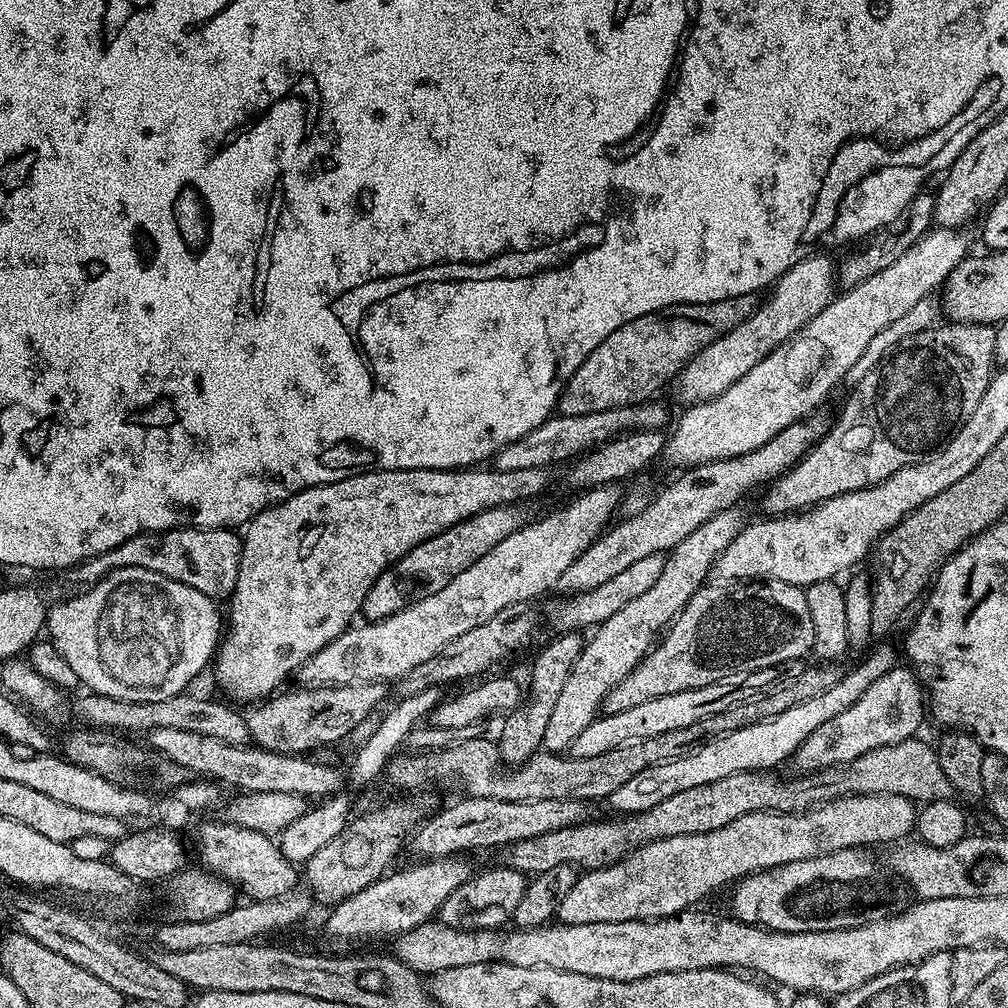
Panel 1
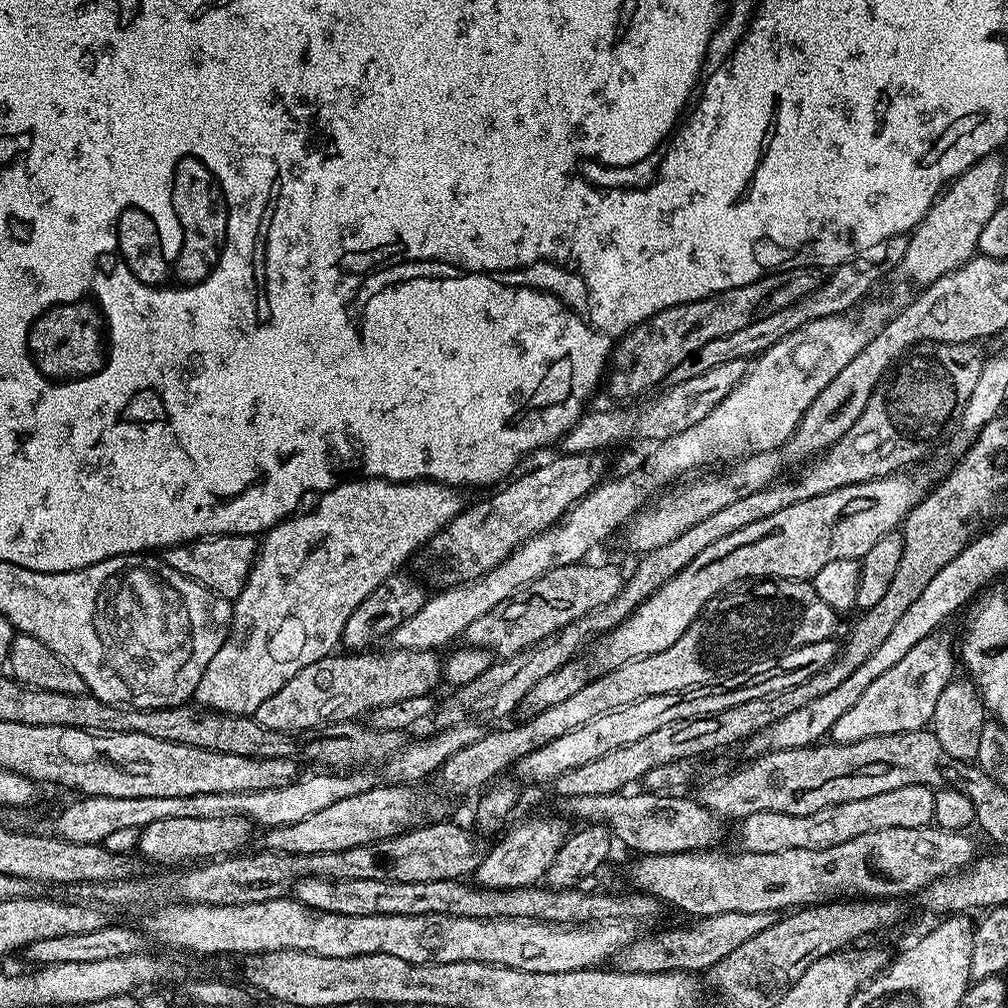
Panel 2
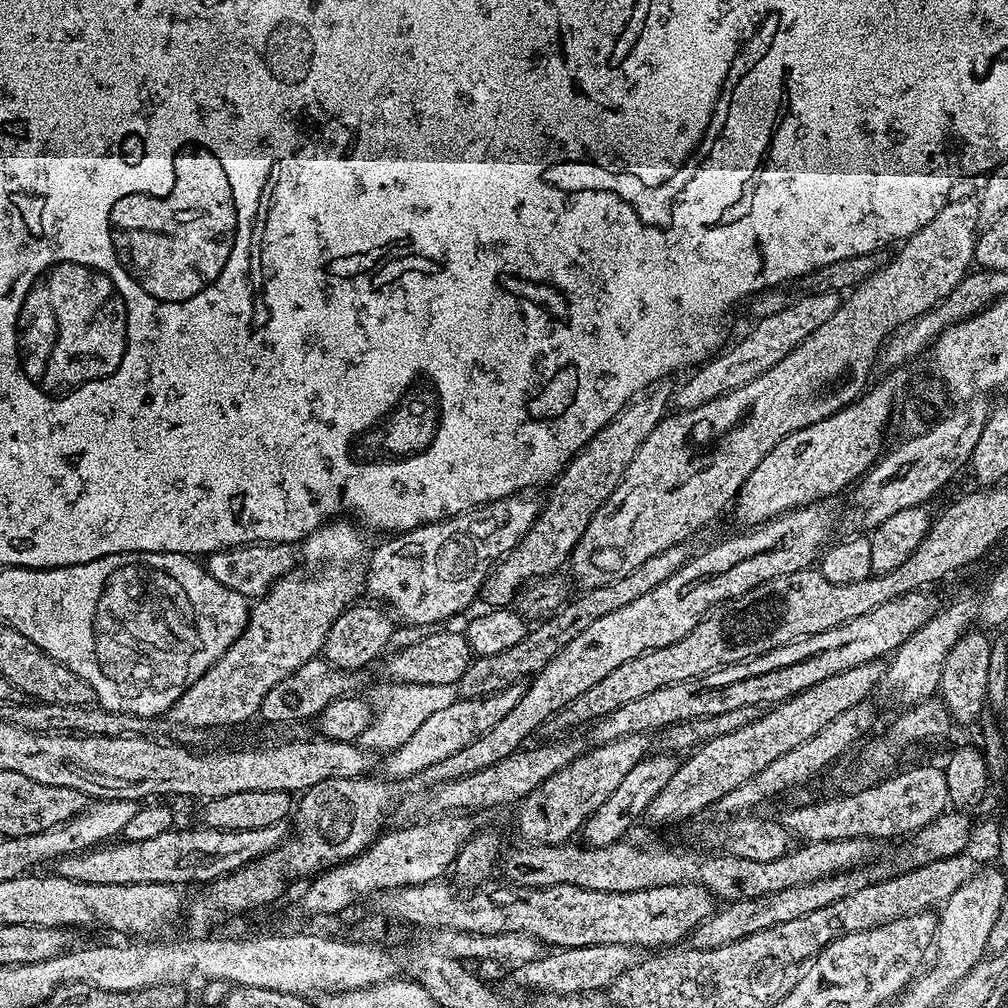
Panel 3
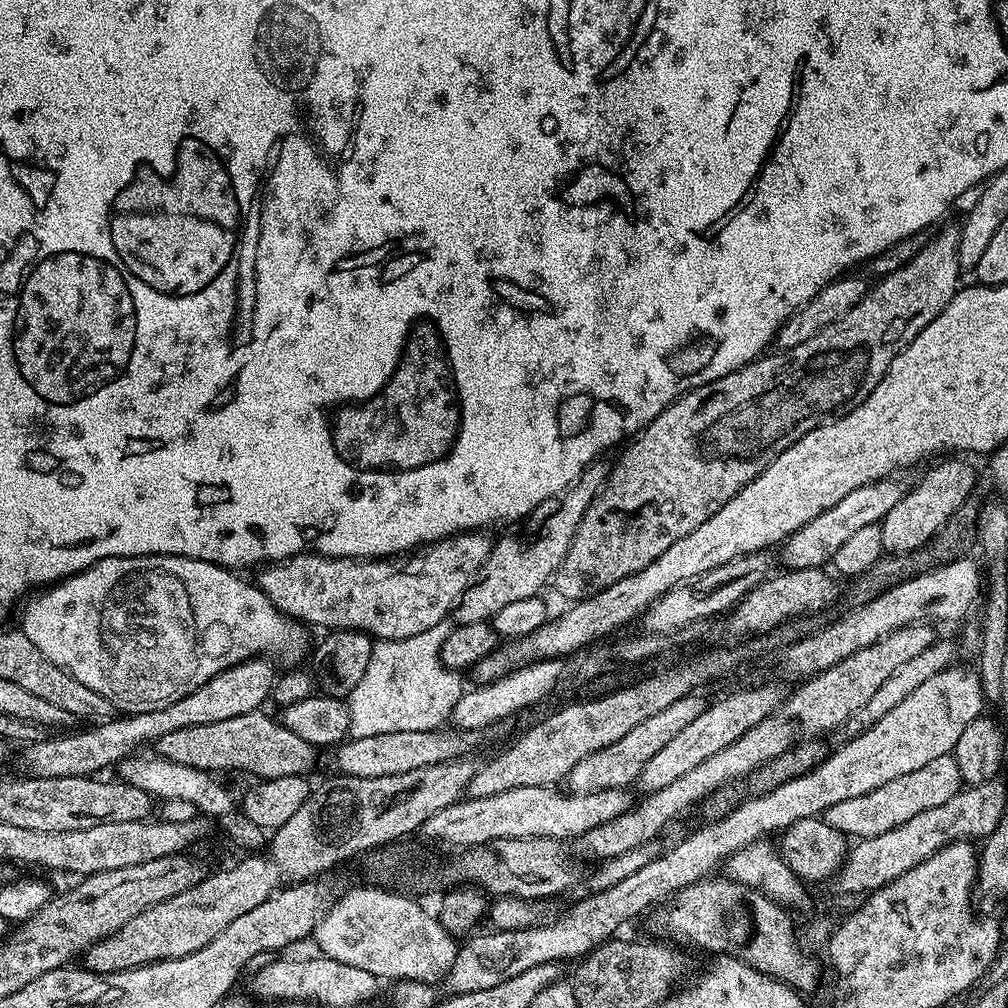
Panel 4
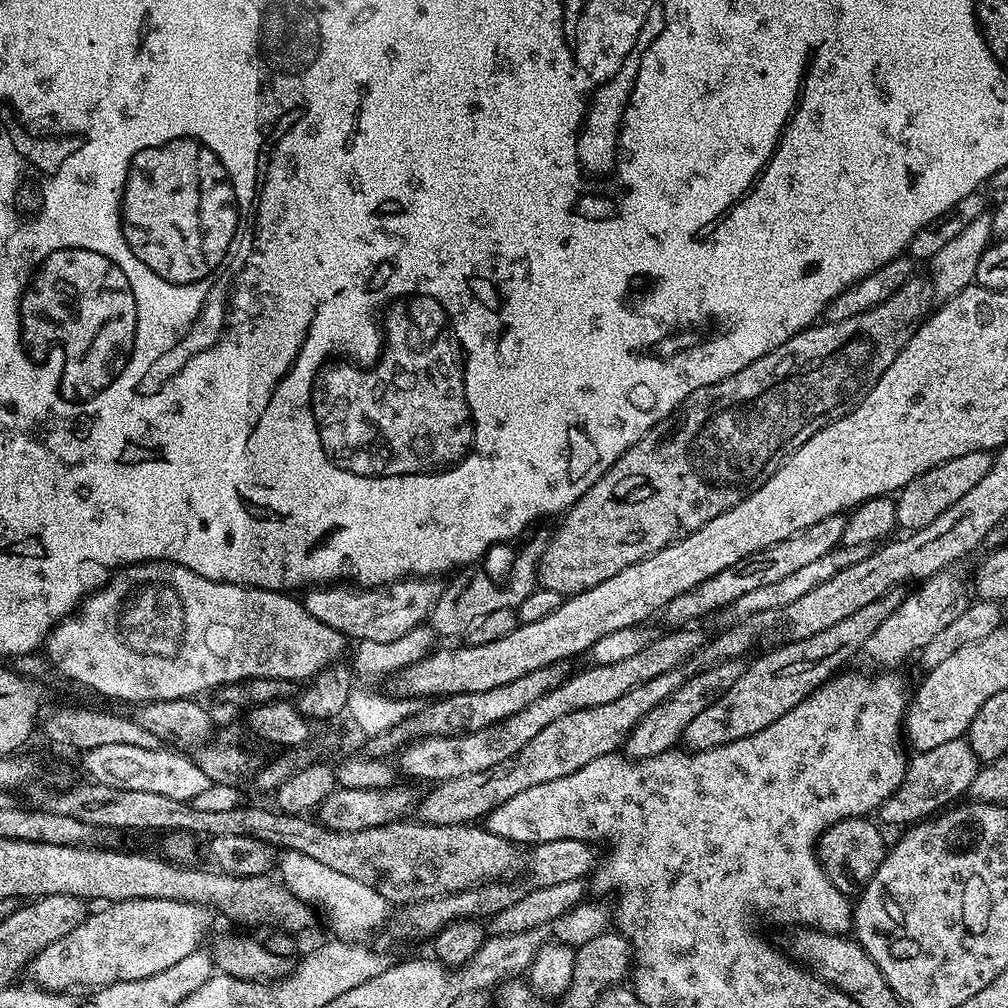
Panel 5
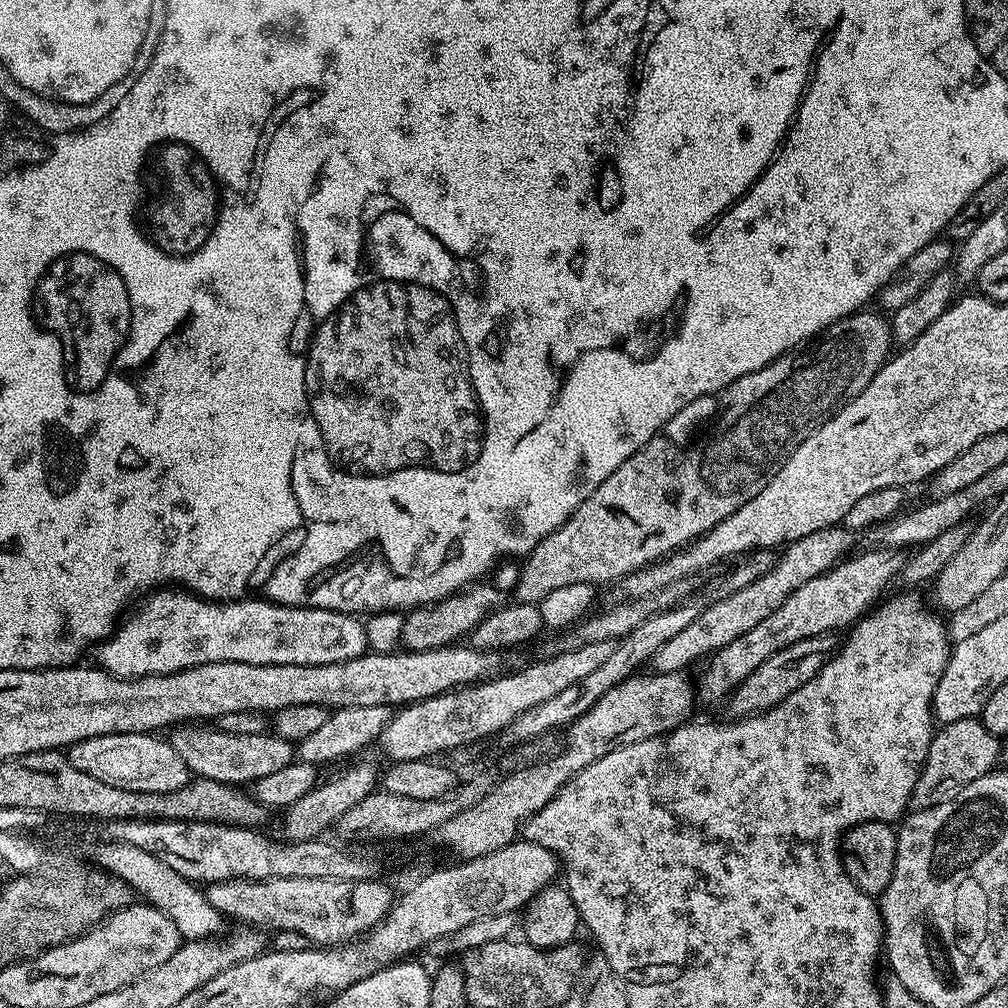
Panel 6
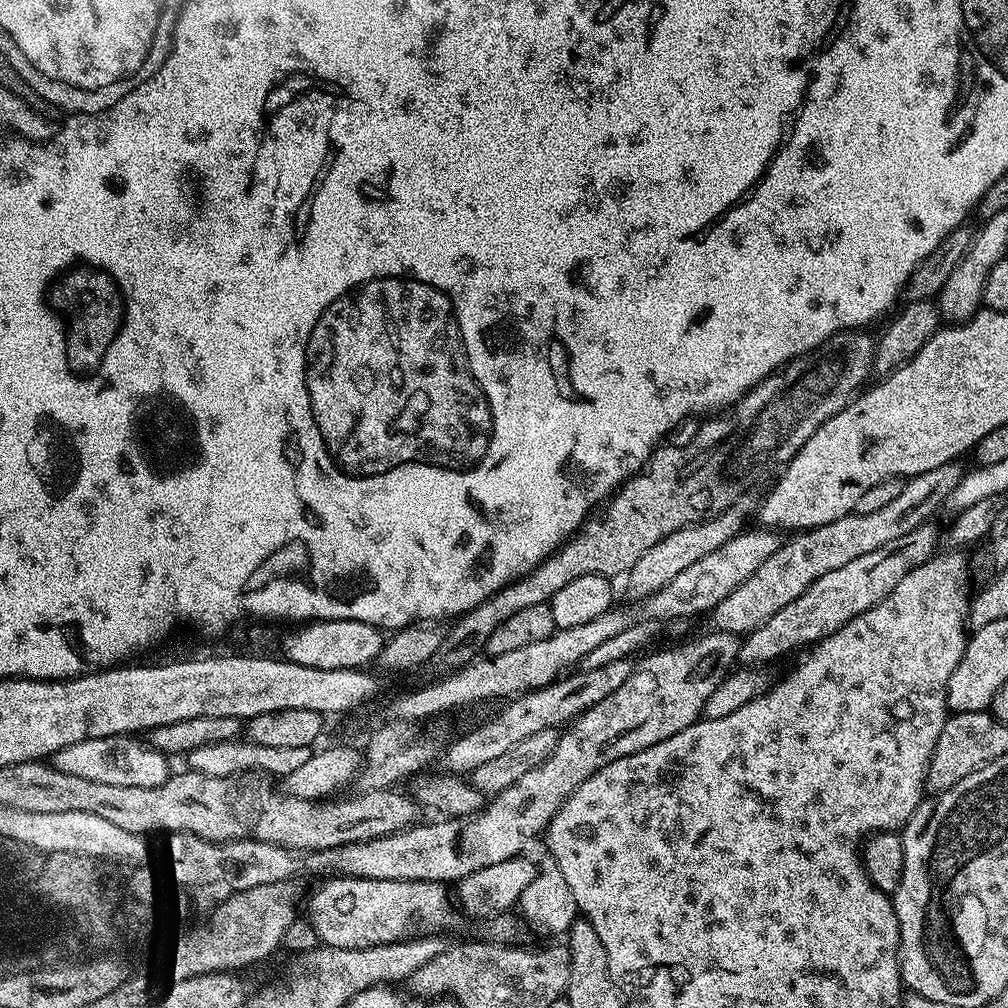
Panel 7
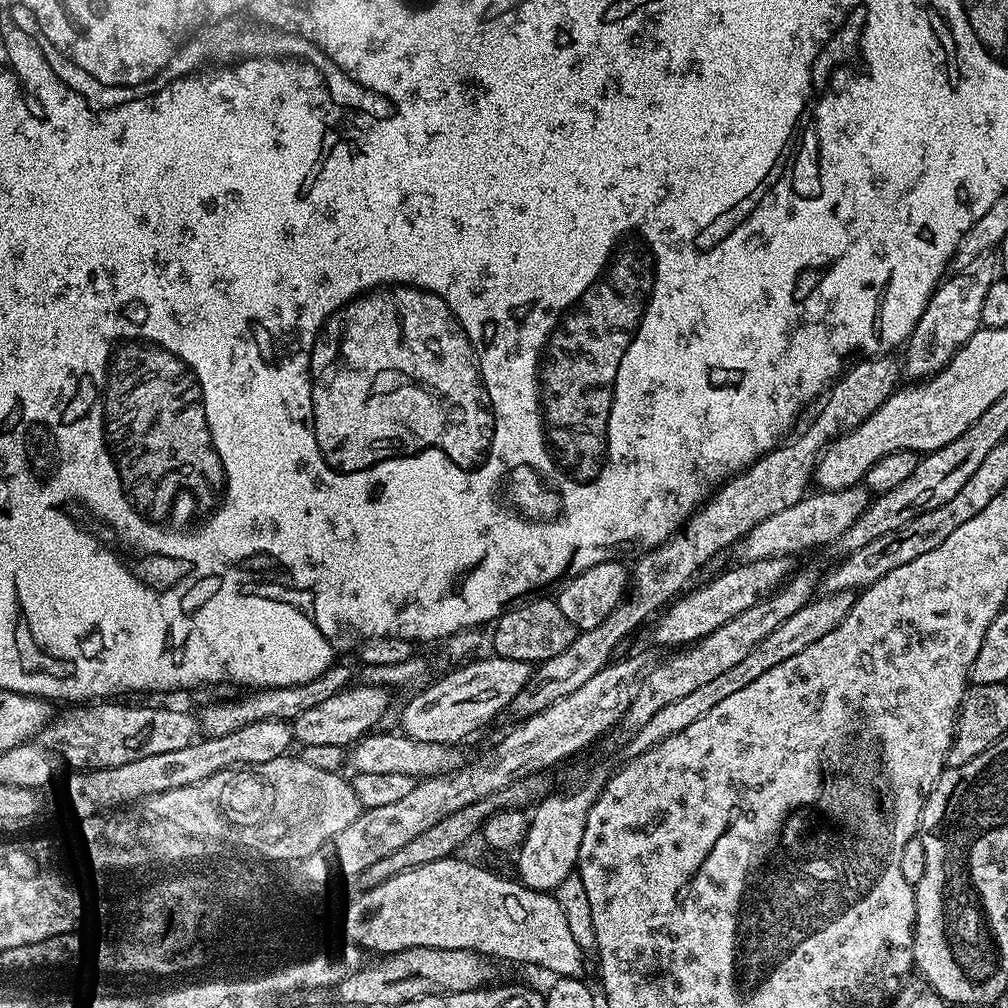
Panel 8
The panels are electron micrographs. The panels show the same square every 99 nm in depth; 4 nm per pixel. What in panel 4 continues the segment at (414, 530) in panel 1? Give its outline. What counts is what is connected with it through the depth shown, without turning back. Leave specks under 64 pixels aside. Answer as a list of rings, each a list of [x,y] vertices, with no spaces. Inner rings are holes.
[[[253,658],[240,664],[222,670],[210,682],[198,686],[186,698],[166,706],[162,710],[149,712],[133,712],[120,714],[107,722],[96,722],[82,732],[71,731],[62,738],[45,737],[42,742],[27,745],[24,752],[24,770],[34,777],[75,776],[95,777],[103,768],[110,769],[120,761],[139,753],[143,744],[151,745],[154,740],[164,734],[173,733],[186,726],[201,726],[207,723],[225,721],[240,714],[250,714],[259,709],[263,700],[269,699],[273,683],[278,675],[277,669],[272,669],[273,661],[268,658]]]

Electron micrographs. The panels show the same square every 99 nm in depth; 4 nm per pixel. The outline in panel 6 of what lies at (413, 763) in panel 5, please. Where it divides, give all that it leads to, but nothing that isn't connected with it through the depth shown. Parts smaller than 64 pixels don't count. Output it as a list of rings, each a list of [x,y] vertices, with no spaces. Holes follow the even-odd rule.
[[[833,526],[814,530],[814,534],[806,534],[806,538],[791,541],[783,549],[784,554],[782,552],[779,555],[774,567],[762,574],[758,582],[750,582],[750,586],[742,586],[742,590],[709,604],[702,610],[702,614],[698,614],[698,618],[694,618],[694,622],[690,622],[690,626],[670,638],[670,642],[665,642],[662,650],[658,650],[658,654],[654,654],[650,661],[651,667],[657,672],[684,672],[695,660],[703,661],[717,649],[734,642],[734,638],[754,630],[754,626],[774,614],[774,610],[778,610],[778,606],[782,606],[782,602],[786,602],[786,598],[794,594],[798,586],[806,586],[810,578],[818,578],[823,572],[841,563],[853,551],[852,536],[853,529]]]

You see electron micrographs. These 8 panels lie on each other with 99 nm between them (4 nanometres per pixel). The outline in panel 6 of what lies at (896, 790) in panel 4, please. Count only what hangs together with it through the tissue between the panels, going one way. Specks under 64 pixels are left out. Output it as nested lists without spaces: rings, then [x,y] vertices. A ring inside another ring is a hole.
[[[971,716],[943,725],[930,742],[930,750],[926,754],[924,764],[920,768],[920,777],[912,791],[911,807],[932,808],[938,802],[948,799],[962,786],[974,782],[974,778],[982,778],[982,774],[997,767],[1001,747],[1001,737],[990,734],[983,719]]]

